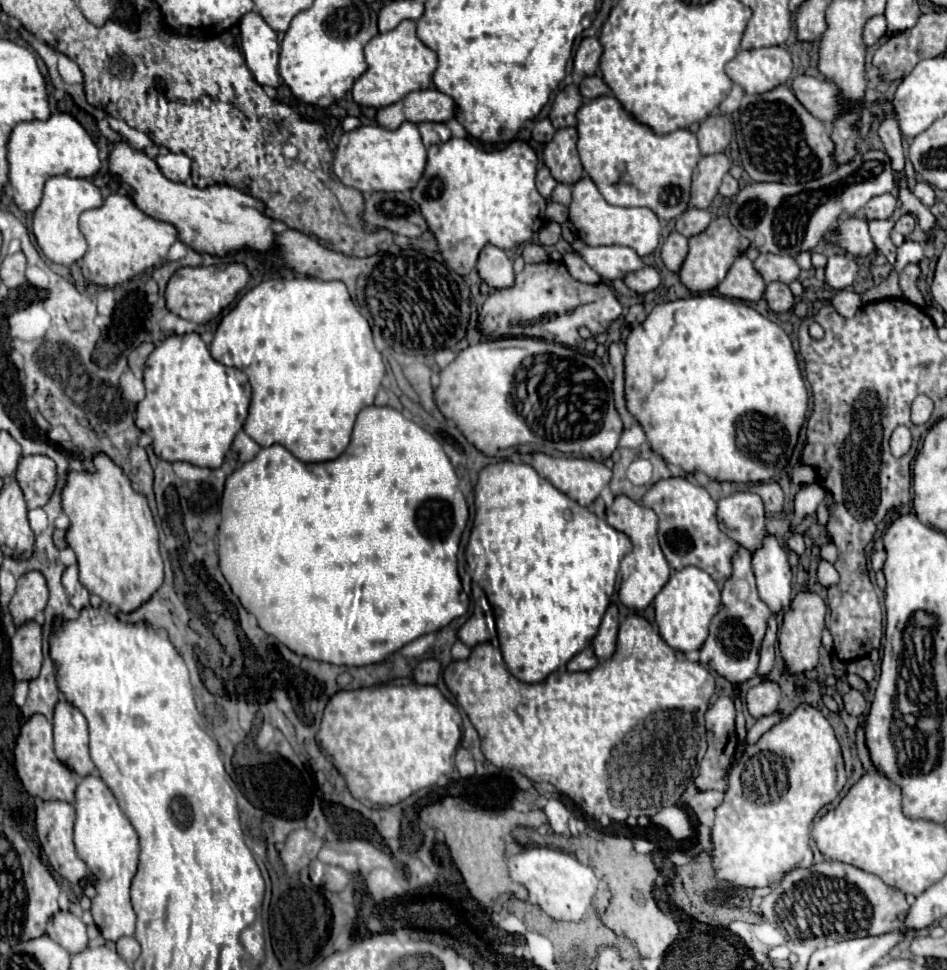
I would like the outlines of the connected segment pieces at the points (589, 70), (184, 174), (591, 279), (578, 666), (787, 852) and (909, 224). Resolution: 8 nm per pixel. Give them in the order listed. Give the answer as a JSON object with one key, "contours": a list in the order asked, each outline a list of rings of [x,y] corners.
{"contours":[[[[584,38],[574,54],[574,72],[580,78],[594,76],[598,70],[600,56],[602,56],[602,46],[598,38]]],[[[168,152],[168,154],[160,154],[156,158],[156,164],[160,166],[162,174],[168,178],[168,180],[174,180],[174,182],[186,182],[190,178],[190,158],[186,154],[174,154],[174,152]]],[[[566,252],[566,254],[564,254],[564,264],[566,264],[568,272],[570,272],[576,280],[586,282],[586,284],[596,284],[596,282],[600,282],[600,276],[584,262],[584,258],[582,258],[580,254],[576,254],[576,252]]],[[[592,646],[584,648],[582,652],[578,652],[570,662],[568,662],[568,670],[570,672],[582,672],[582,670],[592,670],[598,664],[596,654],[592,652]]],[[[800,704],[782,722],[762,734],[756,744],[740,742],[738,750],[740,756],[730,770],[724,802],[715,810],[712,842],[714,856],[720,860],[716,876],[736,886],[772,886],[780,882],[786,872],[812,866],[810,826],[820,808],[838,796],[836,760],[840,756],[840,744],[824,714],[810,704]]],[[[904,214],[904,216],[894,224],[894,230],[896,230],[896,232],[900,232],[902,236],[908,236],[908,234],[912,234],[914,226],[916,226],[914,216],[912,216],[912,214]]]]}

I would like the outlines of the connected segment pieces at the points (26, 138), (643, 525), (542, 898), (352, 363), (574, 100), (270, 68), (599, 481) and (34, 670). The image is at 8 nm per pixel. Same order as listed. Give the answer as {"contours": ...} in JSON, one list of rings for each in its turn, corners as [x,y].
{"contours":[[[[54,114],[46,122],[32,120],[18,124],[12,130],[8,142],[8,162],[10,162],[10,186],[14,192],[14,202],[24,212],[34,212],[42,200],[44,182],[50,176],[66,174],[74,178],[92,178],[100,170],[98,146],[90,134],[82,128],[78,120],[70,114]]],[[[616,496],[614,504],[606,510],[606,522],[612,528],[624,532],[632,540],[634,550],[622,560],[622,566],[620,566],[622,582],[620,582],[618,596],[620,596],[620,602],[624,606],[628,606],[628,608],[632,608],[636,612],[642,612],[652,604],[656,594],[664,588],[664,584],[670,578],[670,566],[668,566],[666,558],[664,558],[664,554],[662,554],[662,550],[658,546],[658,538],[656,538],[658,516],[650,508],[636,504],[628,496]]],[[[544,846],[526,848],[520,854],[508,858],[508,868],[512,880],[524,884],[530,896],[536,898],[538,906],[554,920],[566,920],[566,922],[582,920],[582,916],[592,904],[592,896],[598,886],[598,878],[590,866],[580,864],[572,854],[554,848]]],[[[290,278],[290,280],[266,280],[260,282],[258,286],[254,286],[252,290],[248,290],[240,302],[222,318],[222,322],[218,324],[216,336],[210,344],[210,352],[218,362],[224,362],[226,366],[234,366],[240,368],[242,372],[248,374],[250,384],[252,384],[252,404],[250,404],[250,416],[244,422],[244,432],[258,442],[260,446],[272,446],[272,444],[282,444],[286,450],[290,450],[298,460],[302,462],[326,462],[326,460],[334,460],[338,458],[348,442],[350,442],[350,434],[352,434],[352,426],[356,420],[356,414],[364,408],[364,406],[372,406],[374,404],[374,396],[380,388],[380,382],[384,378],[384,362],[382,362],[382,354],[376,350],[374,342],[372,342],[372,334],[370,334],[370,324],[368,320],[358,312],[358,308],[354,306],[348,288],[342,282],[322,282],[316,278]]],[[[576,84],[562,88],[550,108],[550,120],[552,120],[554,128],[576,126],[576,112],[582,106],[582,102],[584,102],[584,98]]],[[[248,12],[240,18],[242,52],[258,84],[280,86],[278,78],[278,38],[260,14]]],[[[532,454],[532,468],[580,506],[590,506],[612,480],[612,470],[590,458],[552,458]]],[[[34,620],[16,628],[10,640],[12,674],[16,680],[34,680],[42,666],[42,626]]]]}

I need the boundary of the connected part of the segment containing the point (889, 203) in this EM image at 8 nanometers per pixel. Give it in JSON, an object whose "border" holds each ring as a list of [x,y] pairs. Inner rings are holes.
{"border":[[[882,194],[882,196],[876,196],[872,198],[866,208],[864,208],[864,214],[868,220],[886,220],[892,216],[894,208],[898,206],[898,200],[892,196],[892,194]]]}

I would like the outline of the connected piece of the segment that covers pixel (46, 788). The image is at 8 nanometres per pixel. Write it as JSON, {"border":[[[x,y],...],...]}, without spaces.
{"border":[[[42,714],[32,716],[22,726],[20,736],[16,740],[16,748],[14,748],[14,758],[16,758],[16,772],[22,780],[24,790],[30,796],[36,796],[42,800],[62,800],[62,802],[74,804],[74,790],[78,786],[78,776],[56,758],[54,744],[52,744],[52,724]]]}

